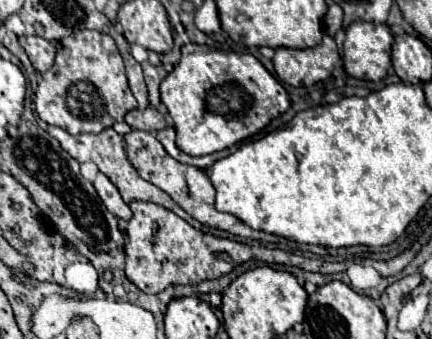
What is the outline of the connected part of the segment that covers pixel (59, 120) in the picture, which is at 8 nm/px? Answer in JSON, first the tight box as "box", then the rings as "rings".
{"box":[34,29,136,135],"rings":[[[88,29],[64,37],[58,43],[54,65],[42,75],[34,105],[42,121],[66,129],[70,135],[100,133],[102,129],[124,121],[124,115],[136,109],[136,99],[128,87],[124,61],[116,41],[106,33]]]}

